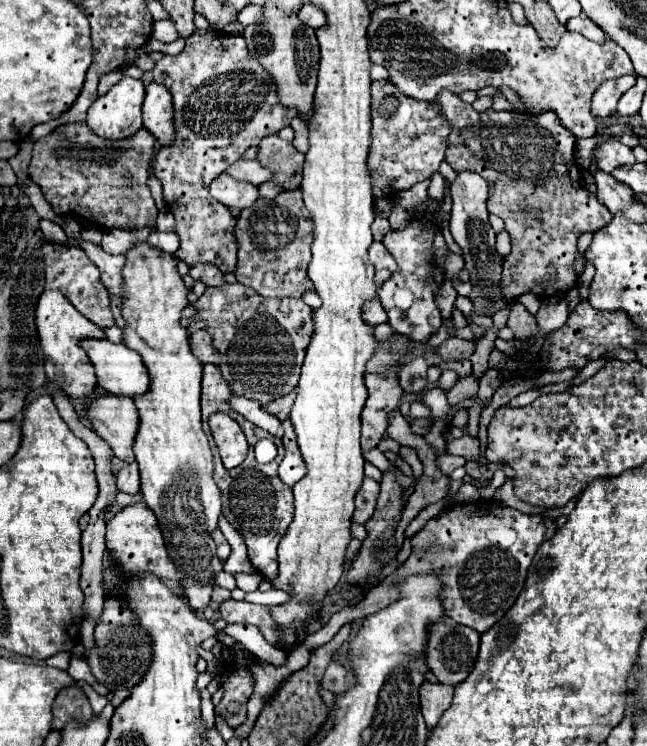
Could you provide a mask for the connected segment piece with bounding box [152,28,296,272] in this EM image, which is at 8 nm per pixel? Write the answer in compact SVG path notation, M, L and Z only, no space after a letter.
M212 28L196 30L190 40L186 40L184 50L176 56L166 54L156 62L152 74L154 80L170 88L174 102L174 142L162 146L156 154L154 176L162 182L164 200L176 218L176 234L180 238L176 258L184 260L186 264L212 262L222 272L234 272L238 260L238 246L234 240L236 218L224 204L218 204L208 194L210 182L230 164L240 160L250 146L258 146L264 136L290 126L290 120L296 116L296 112L290 112L288 108L282 108L282 104L278 104L274 82L266 76L264 68L254 58L250 58L244 36L214 32Z

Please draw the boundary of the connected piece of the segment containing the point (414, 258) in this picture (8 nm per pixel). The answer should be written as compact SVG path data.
M428 216L410 220L410 226L398 232L388 232L382 240L386 250L398 262L398 274L390 276L378 290L380 302L388 314L388 324L402 336L416 342L426 342L442 324L442 314L436 306L436 294L446 278L446 256L450 254L446 242L442 242L442 232L438 224L428 220Z

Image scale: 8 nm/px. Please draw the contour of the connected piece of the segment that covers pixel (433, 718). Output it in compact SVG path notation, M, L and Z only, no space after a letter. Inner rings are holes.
M428 682L420 688L420 708L428 730L432 730L438 724L444 710L452 704L452 696L454 696L454 688L446 684Z

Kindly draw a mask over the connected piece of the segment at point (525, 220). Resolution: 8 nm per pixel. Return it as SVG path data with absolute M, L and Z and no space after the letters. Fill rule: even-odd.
M446 88L438 92L432 104L438 106L440 114L452 126L452 132L448 136L448 150L446 150L448 164L456 172L462 170L478 172L480 176L486 176L486 180L494 186L488 198L488 212L504 220L506 232L510 234L510 242L512 242L512 250L504 258L504 270L502 270L502 288L508 292L506 298L514 300L526 292L532 292L540 298L568 294L568 290L576 286L576 280L584 270L584 258L578 254L576 248L578 236L582 232L596 232L610 222L608 208L598 202L596 194L588 192L582 186L582 174L574 158L576 136L560 124L558 116L552 110L542 112L540 116L520 114L520 112L496 112L492 108L486 112L476 112L472 104L462 102L454 92ZM524 206L538 210L540 218L534 220L522 214Z

